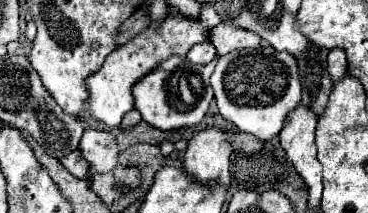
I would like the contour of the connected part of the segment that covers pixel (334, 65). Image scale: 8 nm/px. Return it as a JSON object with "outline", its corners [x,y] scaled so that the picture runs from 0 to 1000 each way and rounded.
{"outline":[[[913,221],[891,249],[891,343],[902,362],[902,380],[918,380],[940,352],[940,249]]]}

